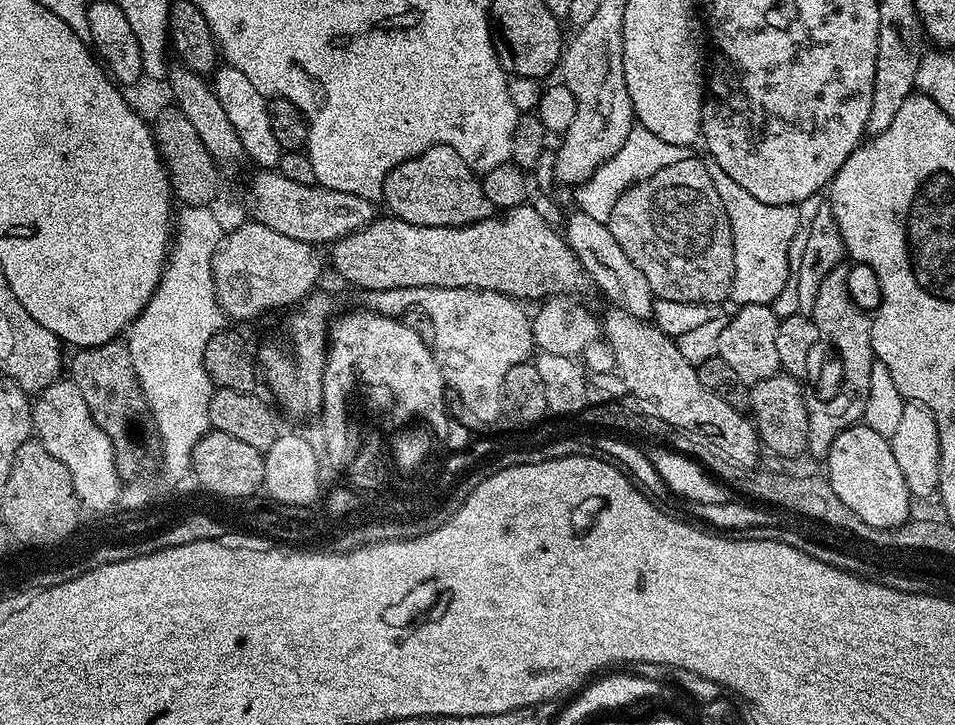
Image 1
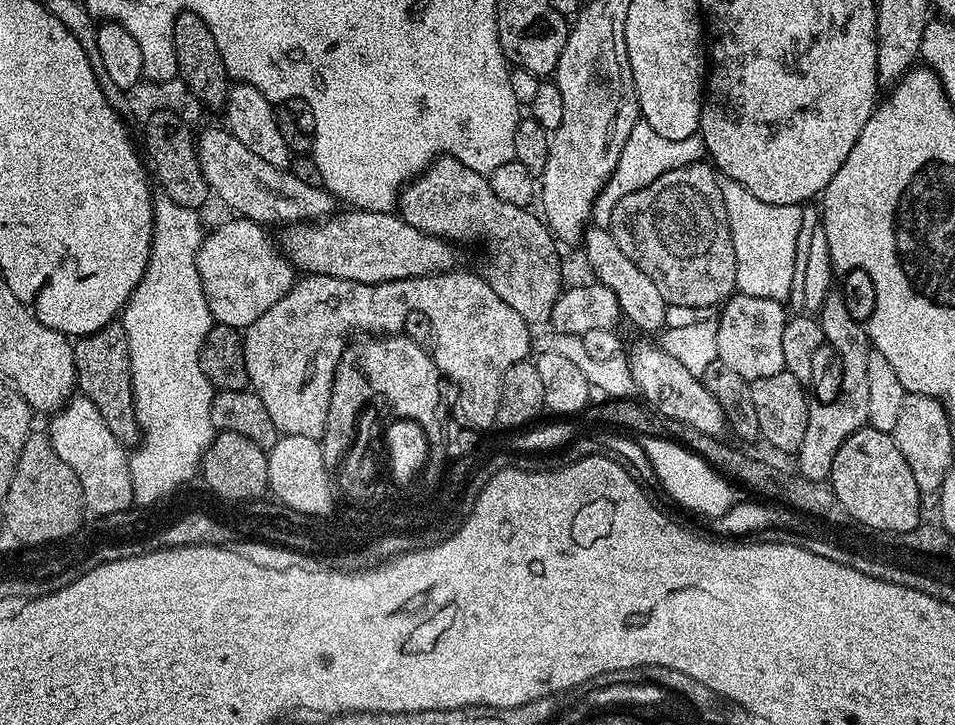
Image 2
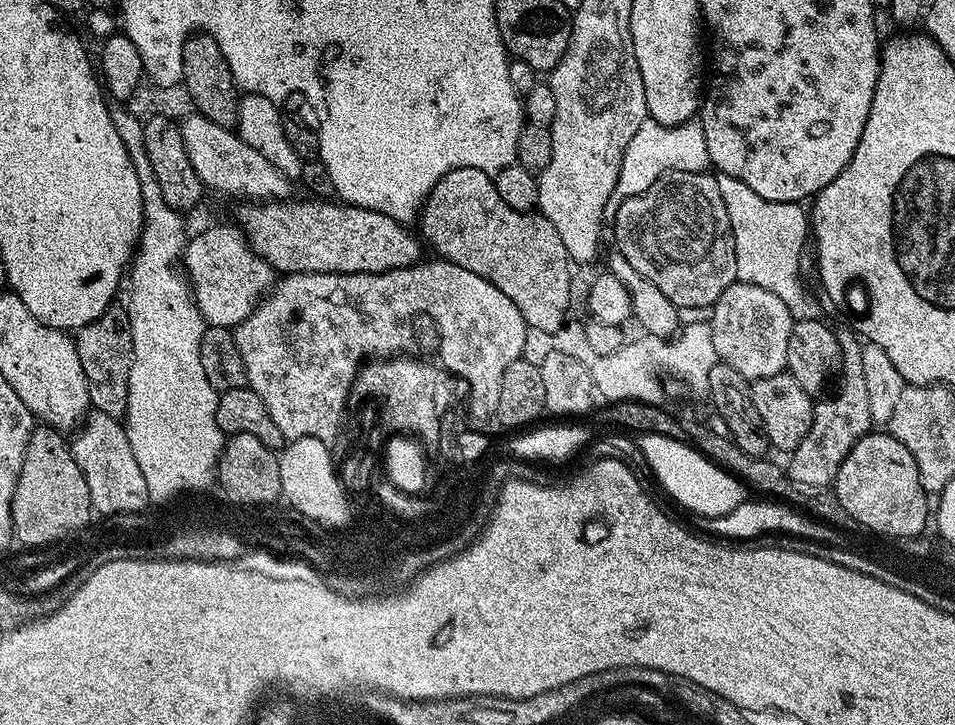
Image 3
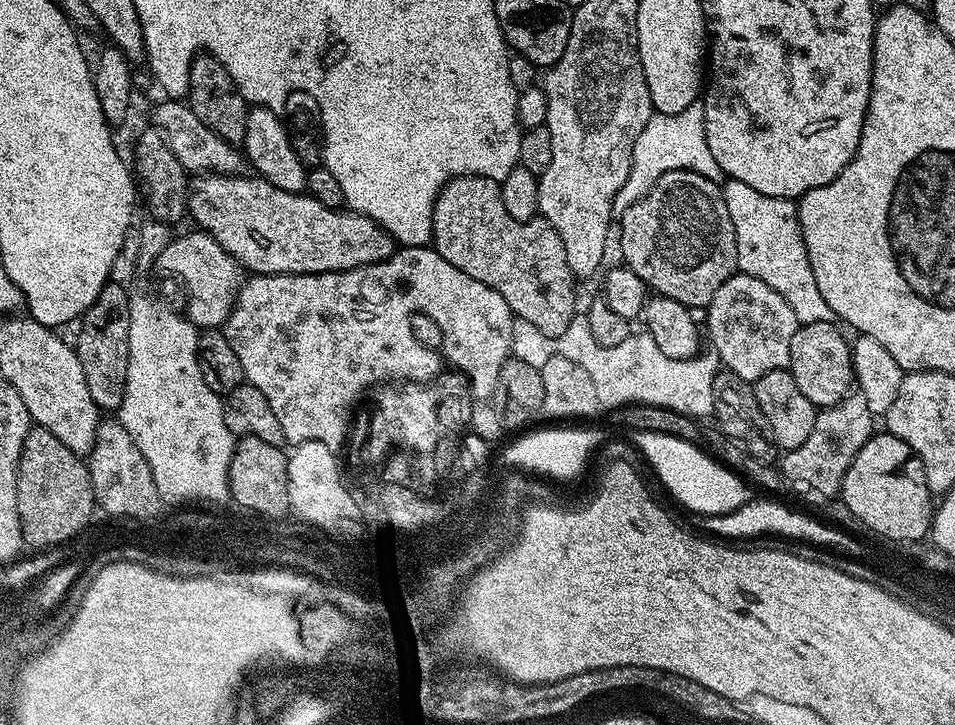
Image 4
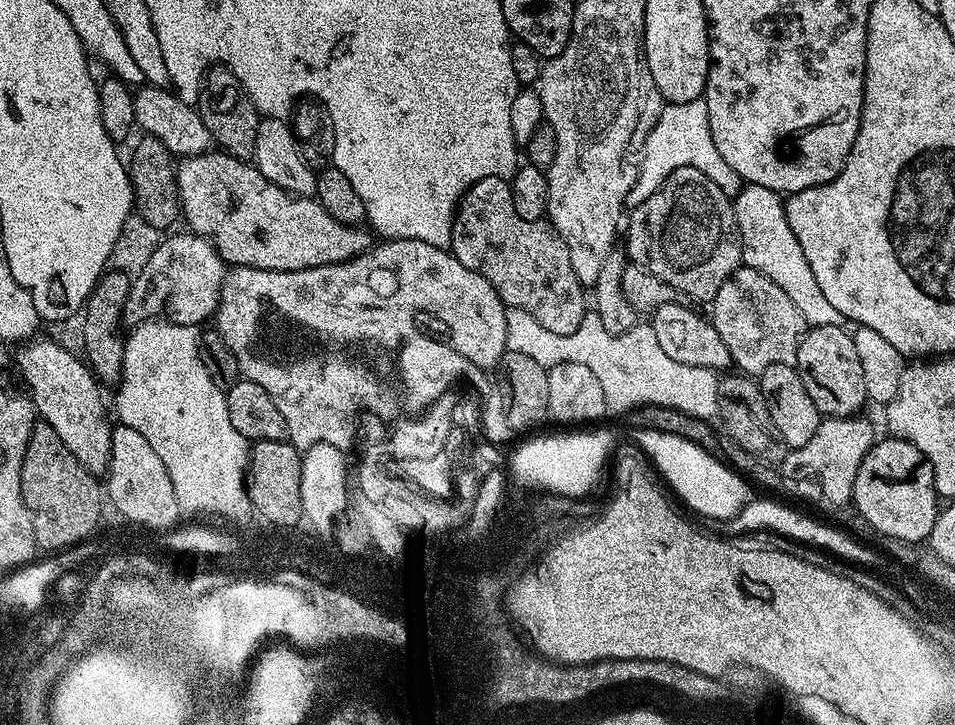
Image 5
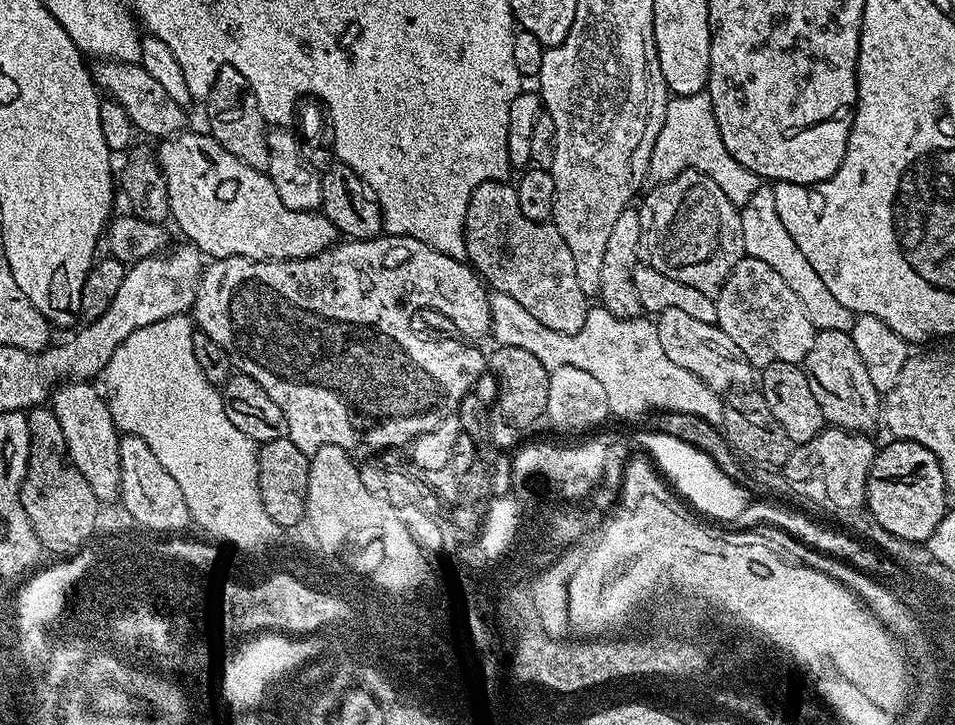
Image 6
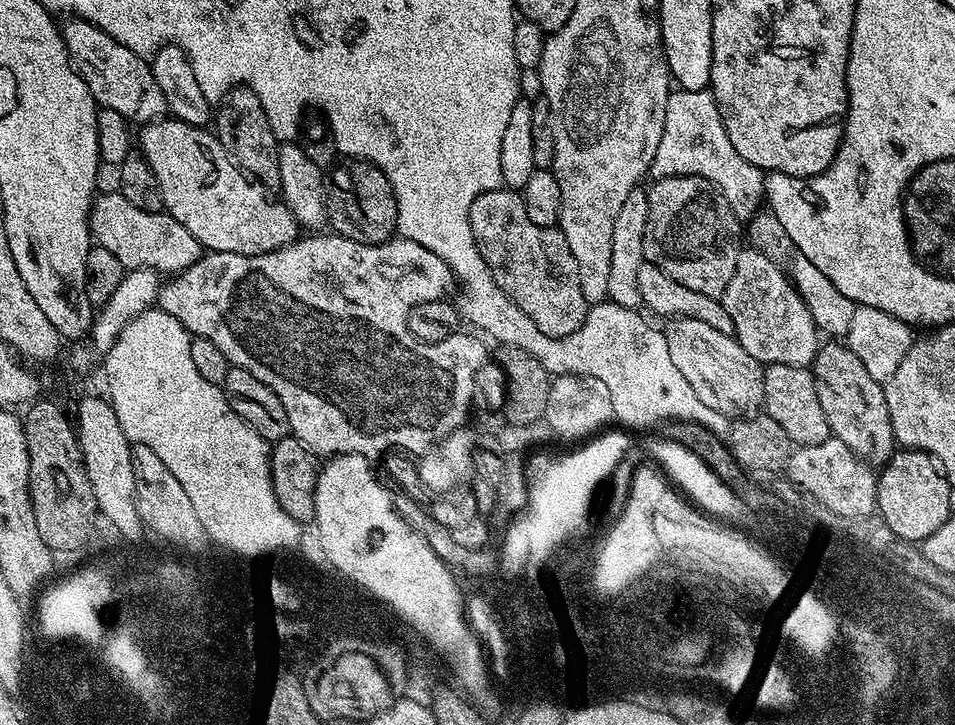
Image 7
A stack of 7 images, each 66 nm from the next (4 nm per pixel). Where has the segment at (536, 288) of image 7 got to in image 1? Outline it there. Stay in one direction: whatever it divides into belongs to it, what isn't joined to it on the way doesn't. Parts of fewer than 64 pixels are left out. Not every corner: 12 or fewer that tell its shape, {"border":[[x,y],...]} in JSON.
{"border":[[435,144],[390,170],[382,200],[414,226],[493,215],[481,177]]}

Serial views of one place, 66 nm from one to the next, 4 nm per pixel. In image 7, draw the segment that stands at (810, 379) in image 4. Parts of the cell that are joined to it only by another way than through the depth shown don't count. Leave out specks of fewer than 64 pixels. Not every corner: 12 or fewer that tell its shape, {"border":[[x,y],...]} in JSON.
{"border":[[847,343],[810,371],[832,436],[883,466],[898,448],[884,384]]}

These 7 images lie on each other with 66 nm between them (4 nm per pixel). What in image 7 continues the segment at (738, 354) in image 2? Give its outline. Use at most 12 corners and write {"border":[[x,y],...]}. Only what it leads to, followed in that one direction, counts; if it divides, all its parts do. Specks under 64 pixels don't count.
{"border":[[741,247],[722,303],[762,366],[808,368],[818,329],[767,251]]}

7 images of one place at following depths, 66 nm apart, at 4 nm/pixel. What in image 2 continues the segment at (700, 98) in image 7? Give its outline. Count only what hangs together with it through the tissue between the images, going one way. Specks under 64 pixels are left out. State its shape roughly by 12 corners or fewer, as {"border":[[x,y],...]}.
{"border":[[630,130],[592,207],[611,229],[614,206],[670,170],[701,163],[704,140]]}

